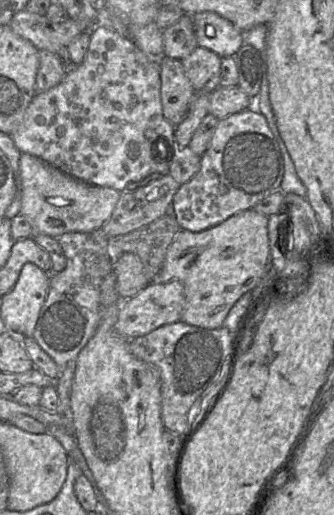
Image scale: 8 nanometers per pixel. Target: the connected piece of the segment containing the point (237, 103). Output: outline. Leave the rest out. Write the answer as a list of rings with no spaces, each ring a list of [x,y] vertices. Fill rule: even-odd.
[[[218,87],[210,94],[209,114],[224,119],[248,109],[251,98],[239,87]]]

